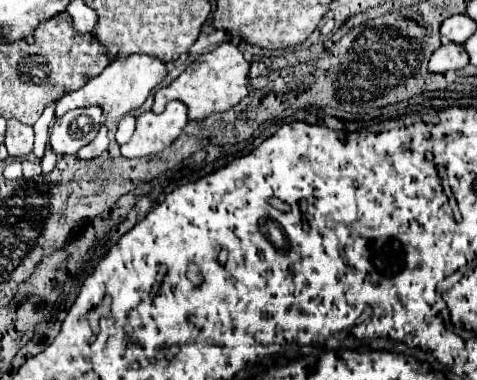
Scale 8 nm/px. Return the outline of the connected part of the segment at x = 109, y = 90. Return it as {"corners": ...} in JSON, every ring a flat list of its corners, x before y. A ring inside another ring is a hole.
{"corners":[[135,53,135,55,127,55,123,59,115,59,103,69,101,75,89,79,81,89,73,91,71,95,61,97,55,105,55,117,61,117,67,111,77,109,77,107,97,105,103,109,103,115,107,119,121,119,121,117,129,115,131,111,139,109,145,103,145,99,149,97,149,93,165,79,165,75,167,75,165,63,161,63,159,59,153,59,149,55]]}

